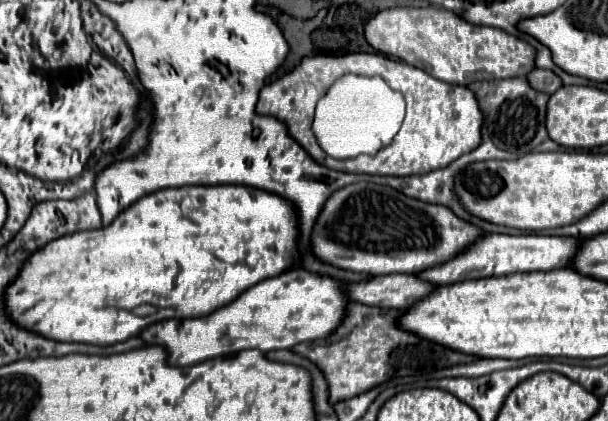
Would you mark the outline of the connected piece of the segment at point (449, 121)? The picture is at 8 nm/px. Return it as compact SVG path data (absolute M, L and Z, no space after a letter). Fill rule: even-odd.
M349 54L349 56L307 56L301 64L285 74L283 78L267 84L261 90L257 112L279 118L287 124L289 134L317 160L319 164L341 170L341 172L357 172L357 174L387 174L387 176L411 176L411 174L427 174L431 170L445 168L459 156L475 150L481 144L481 124L483 114L479 110L475 94L467 86L441 82L421 68L415 68L401 60L391 60L381 54ZM345 74L361 74L361 76L381 76L393 90L399 90L407 102L407 114L399 134L393 138L393 144L381 148L377 156L361 154L353 160L333 160L325 156L321 148L317 148L317 138L313 136L313 110L317 100L325 96L335 80Z

